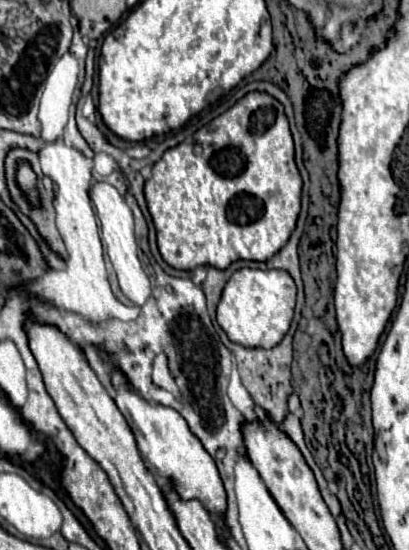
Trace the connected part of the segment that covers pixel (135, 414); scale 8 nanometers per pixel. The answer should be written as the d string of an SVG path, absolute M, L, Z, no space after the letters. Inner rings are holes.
M111 368L109 370L111 376L111 384L117 392L115 396L115 404L121 410L121 414L125 416L137 446L141 450L141 456L153 466L153 470L167 482L171 482L175 486L175 490L181 494L181 498L189 500L189 498L197 498L201 500L207 510L213 514L213 518L217 522L221 522L221 514L225 510L225 490L217 472L217 466L213 462L213 458L203 450L201 442L189 432L187 422L173 410L173 408L165 408L159 404L151 404L147 402L129 382L129 378L119 370L119 368Z

